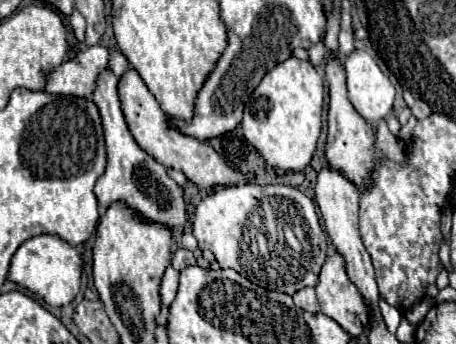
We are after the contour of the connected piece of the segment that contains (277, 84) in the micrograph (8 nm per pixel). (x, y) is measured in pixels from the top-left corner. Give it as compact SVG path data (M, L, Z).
M288 58L274 66L252 92L244 108L242 132L248 144L252 144L264 162L272 168L286 172L302 172L316 150L322 128L324 106L324 82L310 62Z

